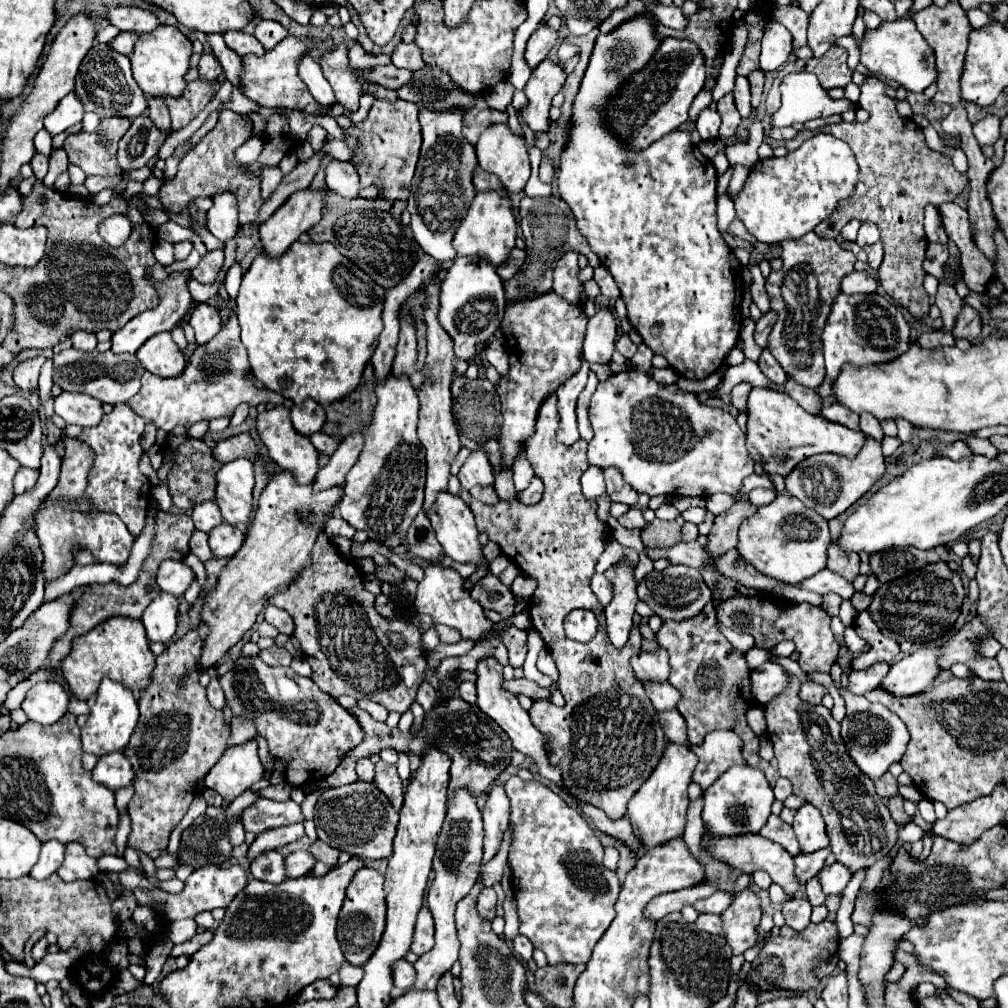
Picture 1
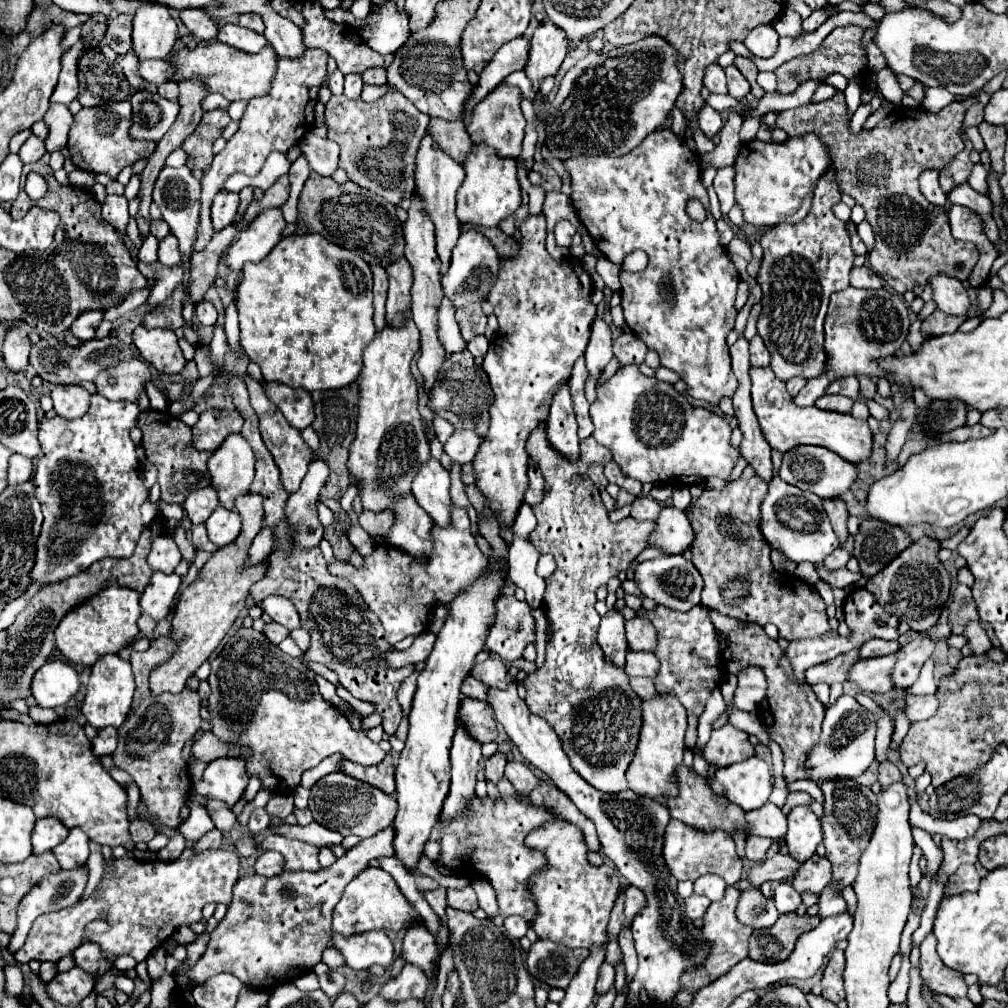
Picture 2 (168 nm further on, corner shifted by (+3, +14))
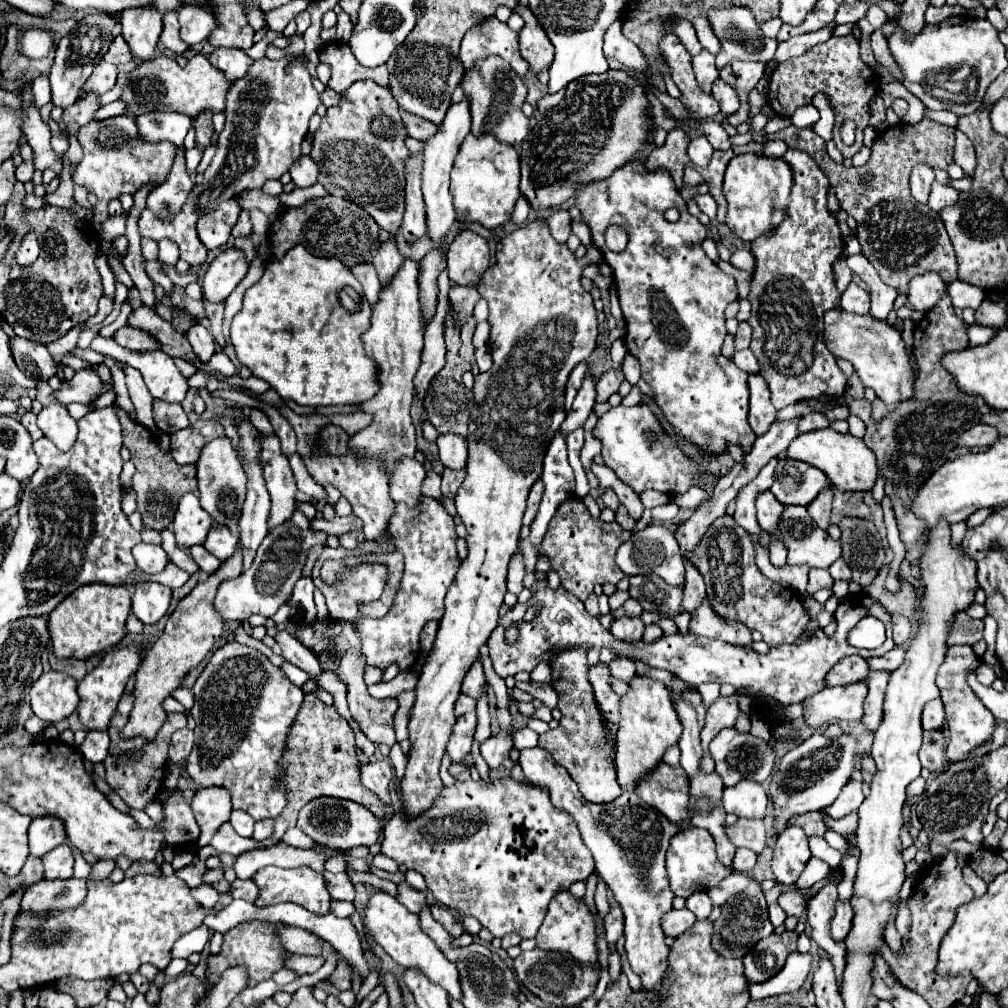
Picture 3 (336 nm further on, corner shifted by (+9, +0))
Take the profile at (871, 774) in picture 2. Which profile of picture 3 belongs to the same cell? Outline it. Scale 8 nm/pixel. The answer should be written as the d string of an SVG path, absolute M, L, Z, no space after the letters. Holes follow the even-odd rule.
M851 780L847 786L843 786L843 790L841 790L837 802L831 804L831 806L827 806L823 812L825 812L827 816L831 816L831 818L843 818L845 814L855 812L855 810L861 806L863 798L865 798L865 796L863 796L863 792L861 792L861 782Z

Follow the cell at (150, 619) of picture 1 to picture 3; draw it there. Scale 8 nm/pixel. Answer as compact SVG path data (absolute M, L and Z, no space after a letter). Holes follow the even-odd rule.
M141 582L133 590L133 614L143 624L153 624L167 614L171 590L157 582Z

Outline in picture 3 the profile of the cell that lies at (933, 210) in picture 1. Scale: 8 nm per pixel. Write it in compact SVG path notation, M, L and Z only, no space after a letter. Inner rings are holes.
M917 164L913 166L911 170L911 196L921 202L921 204L927 204L927 196L929 196L929 190L931 190L931 182L935 180L935 174L933 174L933 168L927 166L927 164Z

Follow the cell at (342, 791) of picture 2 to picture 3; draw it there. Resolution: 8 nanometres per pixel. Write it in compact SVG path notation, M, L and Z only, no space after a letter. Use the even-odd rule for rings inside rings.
M315 798L301 808L297 826L311 836L317 844L329 848L353 848L353 846L371 846L381 834L381 820L377 820L369 810L351 800L339 798Z

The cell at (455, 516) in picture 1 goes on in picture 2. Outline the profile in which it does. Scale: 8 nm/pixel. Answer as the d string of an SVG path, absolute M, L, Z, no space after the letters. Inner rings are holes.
M431 458L419 470L413 480L413 496L417 504L433 518L437 526L449 526L453 500L449 494L451 478L439 460Z

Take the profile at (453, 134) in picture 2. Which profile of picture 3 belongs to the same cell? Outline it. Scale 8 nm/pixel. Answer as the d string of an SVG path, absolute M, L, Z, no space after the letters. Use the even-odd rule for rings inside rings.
M399 110L399 114L403 114L403 124L407 126L407 134L411 138L417 138L417 140L427 140L429 136L435 134L437 126L433 122L427 122L425 118L419 118L415 114L407 114L405 110Z

